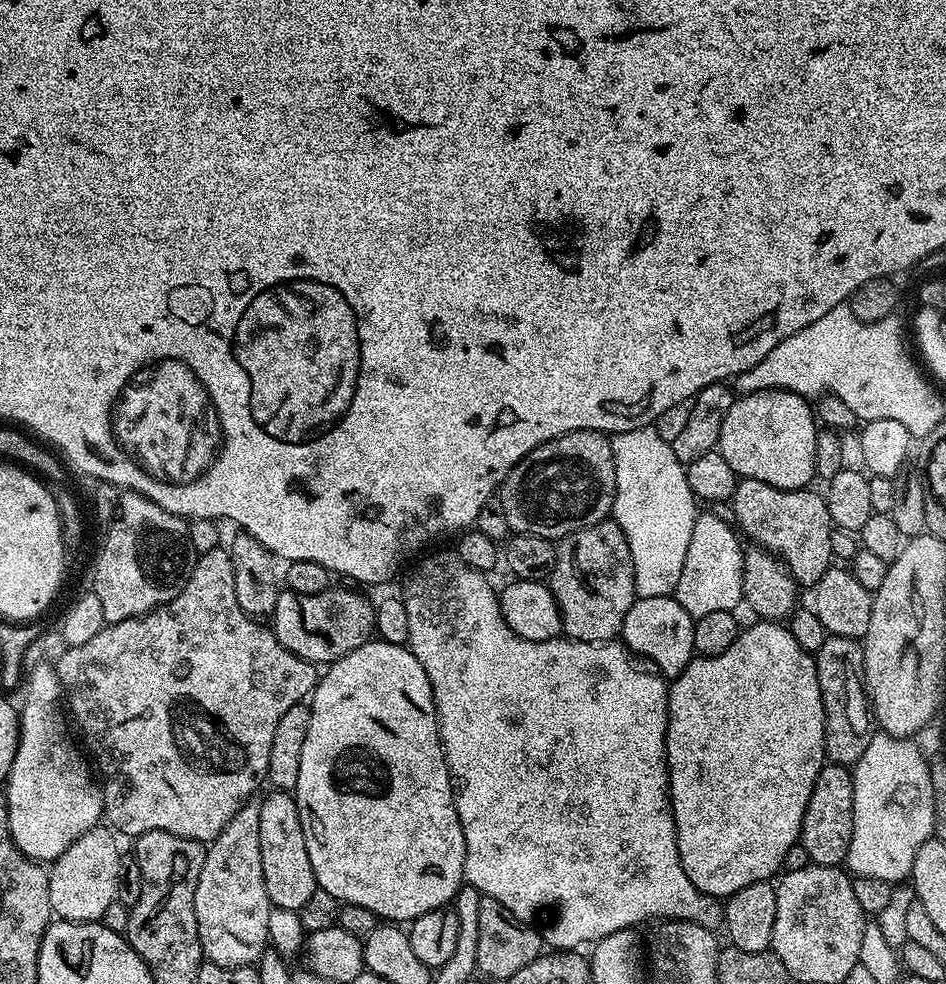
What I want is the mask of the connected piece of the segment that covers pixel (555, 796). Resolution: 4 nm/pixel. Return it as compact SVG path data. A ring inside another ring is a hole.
M451 551L440 552L437 556L428 556L416 569L412 572L412 577L404 584L404 592L402 591L402 599L406 606L406 615L410 618L410 634L408 635L407 647L411 648L414 658L418 658L418 662L422 662L422 666L426 670L426 678L430 678L430 686L434 694L434 702L436 703L436 717L440 723L440 741L444 744L444 757L448 763L448 770L452 773L455 783L458 785L458 791L455 793L456 809L458 810L458 818L462 826L462 834L466 838L466 862L464 863L464 879L479 890L481 896L489 896L498 902L502 902L502 906L506 906L506 910L510 910L510 914L514 914L514 918L521 920L523 924L528 924L531 928L535 928L539 932L540 937L544 940L545 945L551 946L556 950L576 950L581 946L579 944L588 944L587 946L595 945L596 941L606 938L610 934L614 934L620 928L631 928L640 926L643 920L659 921L663 918L665 921L688 921L697 923L698 926L706 927L711 930L716 930L724 923L724 909L721 901L715 896L707 896L704 892L693 886L690 878L686 878L686 874L682 870L682 862L678 854L678 838L676 837L676 823L672 817L672 802L668 794L668 753L666 751L666 737L668 734L668 689L663 675L657 674L655 671L647 670L644 672L642 668L630 668L630 676L624 670L624 656L616 658L616 654L612 654L614 650L598 650L596 652L596 662L598 668L594 670L594 658L592 658L592 644L590 642L582 642L581 640L569 640L567 638L557 638L555 640L527 640L518 634L514 634L514 630L510 630L510 626L506 626L506 622L500 613L500 601L498 599L497 589L492 589L492 584L488 581L489 577L482 572L475 572L473 568L468 568L460 560L460 557L453 554ZM614 672L618 672L620 680L622 674L626 672L626 680L622 680L618 686L608 686L608 676L616 676Z

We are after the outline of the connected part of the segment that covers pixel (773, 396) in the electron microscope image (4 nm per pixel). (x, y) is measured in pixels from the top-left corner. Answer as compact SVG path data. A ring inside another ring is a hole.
M786 388L750 392L736 398L729 412L724 415L718 451L724 455L726 462L730 462L737 477L766 482L770 486L786 490L807 489L811 485L808 483L816 476L814 446L817 431L818 421L814 415L813 405L797 392L789 392Z

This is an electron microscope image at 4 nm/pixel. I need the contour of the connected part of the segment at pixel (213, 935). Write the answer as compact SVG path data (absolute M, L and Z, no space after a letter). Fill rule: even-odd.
M256 802L243 804L228 825L207 845L202 874L198 874L198 886L194 890L194 914L198 922L200 948L211 963L227 968L247 968L255 965L264 949L269 947L268 927L273 906L268 901L266 882L260 861L258 838L258 814Z

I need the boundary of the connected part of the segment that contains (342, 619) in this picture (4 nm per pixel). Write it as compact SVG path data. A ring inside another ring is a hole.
M329 587L320 596L300 596L297 592L281 591L276 608L270 617L270 627L276 633L278 642L286 646L298 658L309 660L317 666L327 666L334 660L340 660L350 650L367 644L373 639L376 630L376 610L373 601L368 601L360 592L347 592L344 588Z

